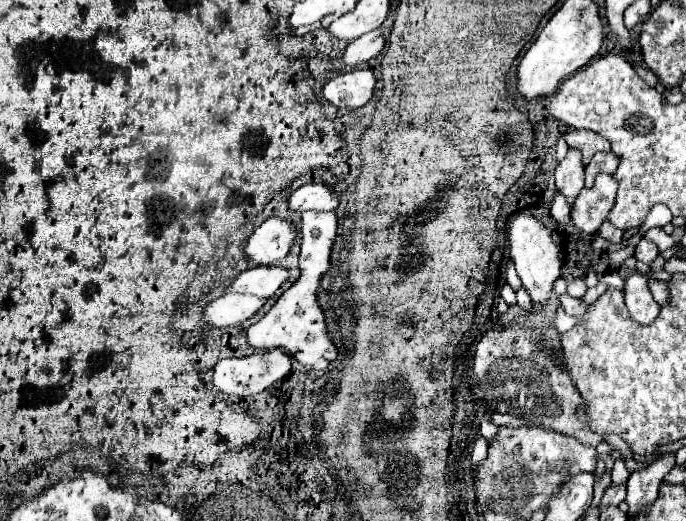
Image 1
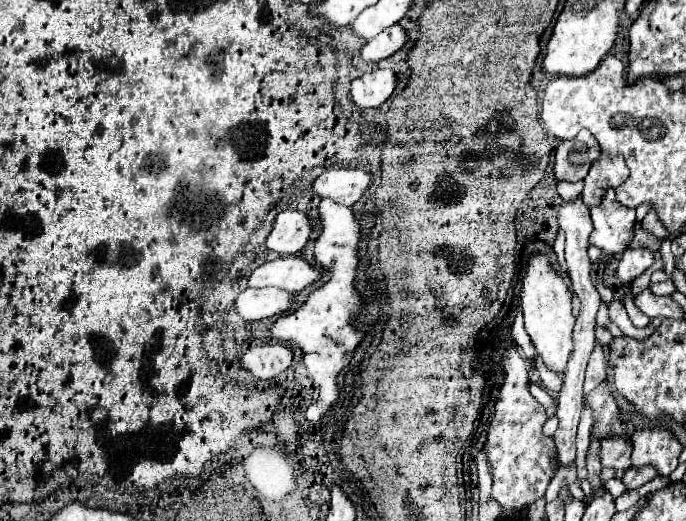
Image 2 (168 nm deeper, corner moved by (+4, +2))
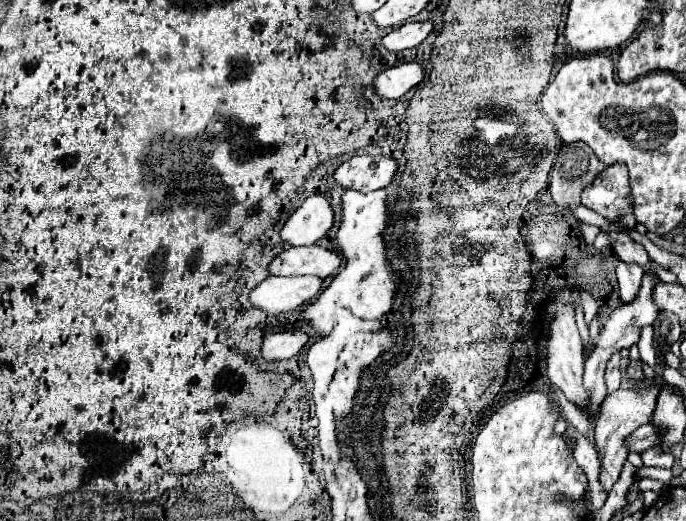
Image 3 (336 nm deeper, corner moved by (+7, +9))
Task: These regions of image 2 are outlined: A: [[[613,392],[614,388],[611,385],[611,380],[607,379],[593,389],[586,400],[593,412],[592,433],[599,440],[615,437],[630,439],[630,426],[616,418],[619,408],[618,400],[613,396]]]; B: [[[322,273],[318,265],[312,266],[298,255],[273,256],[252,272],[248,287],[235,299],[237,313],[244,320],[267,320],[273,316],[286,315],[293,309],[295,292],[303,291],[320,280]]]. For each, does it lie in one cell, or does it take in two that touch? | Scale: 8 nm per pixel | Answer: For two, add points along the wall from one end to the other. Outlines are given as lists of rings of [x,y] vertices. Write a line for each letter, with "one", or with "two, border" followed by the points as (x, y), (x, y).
A: one
B: two, border (248, 287), (273, 286), (294, 293)

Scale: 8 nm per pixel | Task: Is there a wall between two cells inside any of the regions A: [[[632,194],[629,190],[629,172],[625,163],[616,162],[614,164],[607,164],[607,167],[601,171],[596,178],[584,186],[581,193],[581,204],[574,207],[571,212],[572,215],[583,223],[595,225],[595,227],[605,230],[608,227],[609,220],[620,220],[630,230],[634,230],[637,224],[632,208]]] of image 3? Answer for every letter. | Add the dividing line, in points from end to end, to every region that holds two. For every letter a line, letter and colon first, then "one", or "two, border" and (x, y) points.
A: two, border (581, 204), (591, 208), (607, 221)

